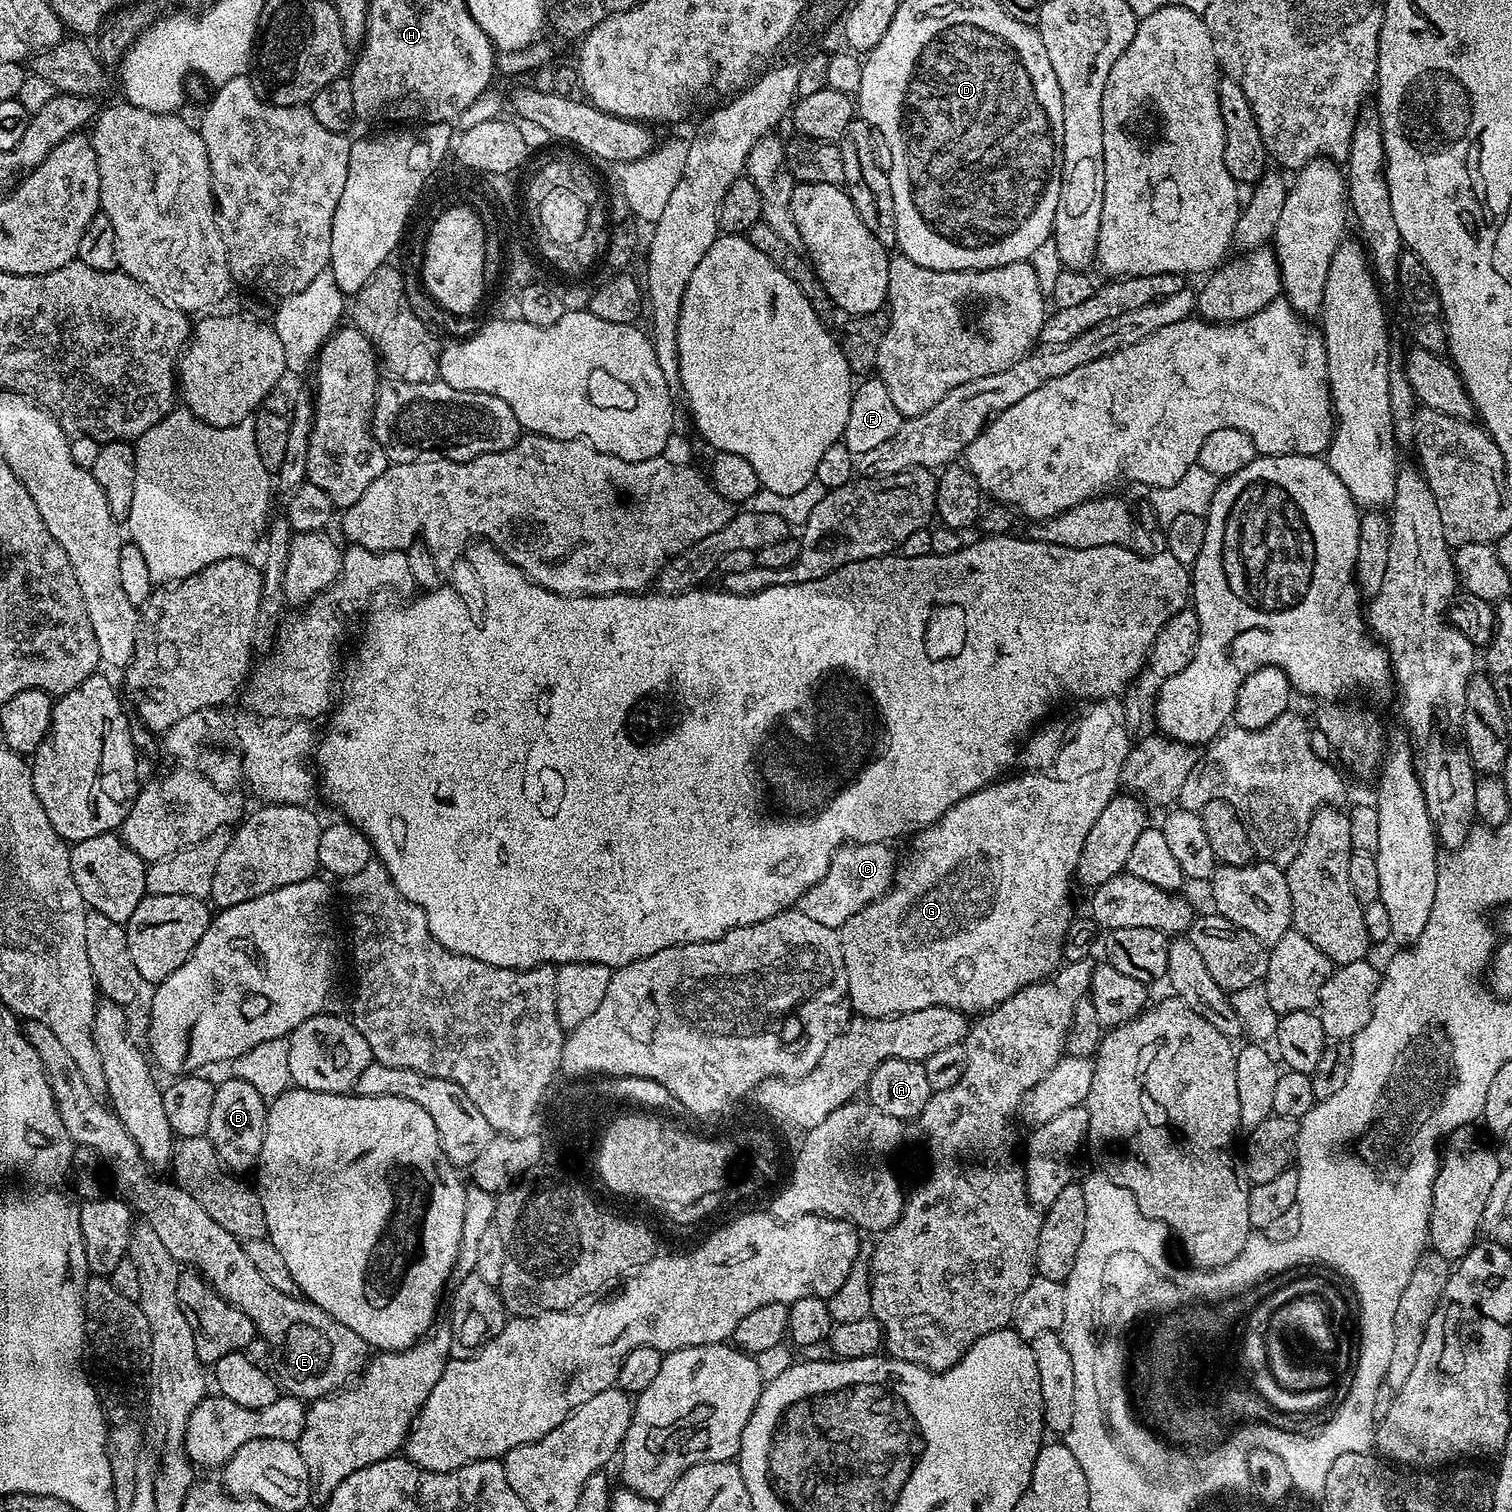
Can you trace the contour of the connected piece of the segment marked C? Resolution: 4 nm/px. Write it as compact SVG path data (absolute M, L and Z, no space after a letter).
M887 843L882 844L846 844L838 849L828 863L826 874L814 886L810 886L800 895L798 911L806 914L813 922L822 922L822 926L830 926L837 930L844 927L845 922L855 912L860 912L868 904L883 896L894 883L894 877L898 867L897 857L892 857L892 852Z

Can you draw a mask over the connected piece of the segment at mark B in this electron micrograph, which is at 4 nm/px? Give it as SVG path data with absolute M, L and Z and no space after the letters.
M233 1078L225 1079L216 1084L207 1138L229 1172L251 1173L260 1163L262 1138L268 1117L266 1101L248 1082Z

